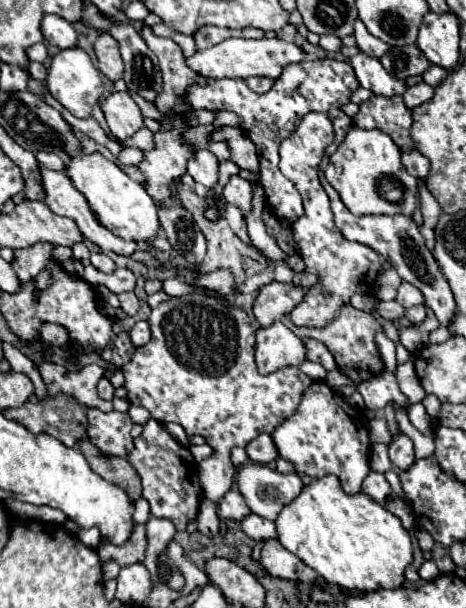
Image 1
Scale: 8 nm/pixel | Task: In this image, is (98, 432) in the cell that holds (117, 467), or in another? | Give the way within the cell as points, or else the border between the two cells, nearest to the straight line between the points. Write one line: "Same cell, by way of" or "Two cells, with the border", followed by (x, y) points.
Two cells, with the border (87, 437), (90, 439), (90, 442), (92, 442), (92, 444), (95, 444), (102, 451), (102, 454), (104, 454), (104, 456), (127, 457)

